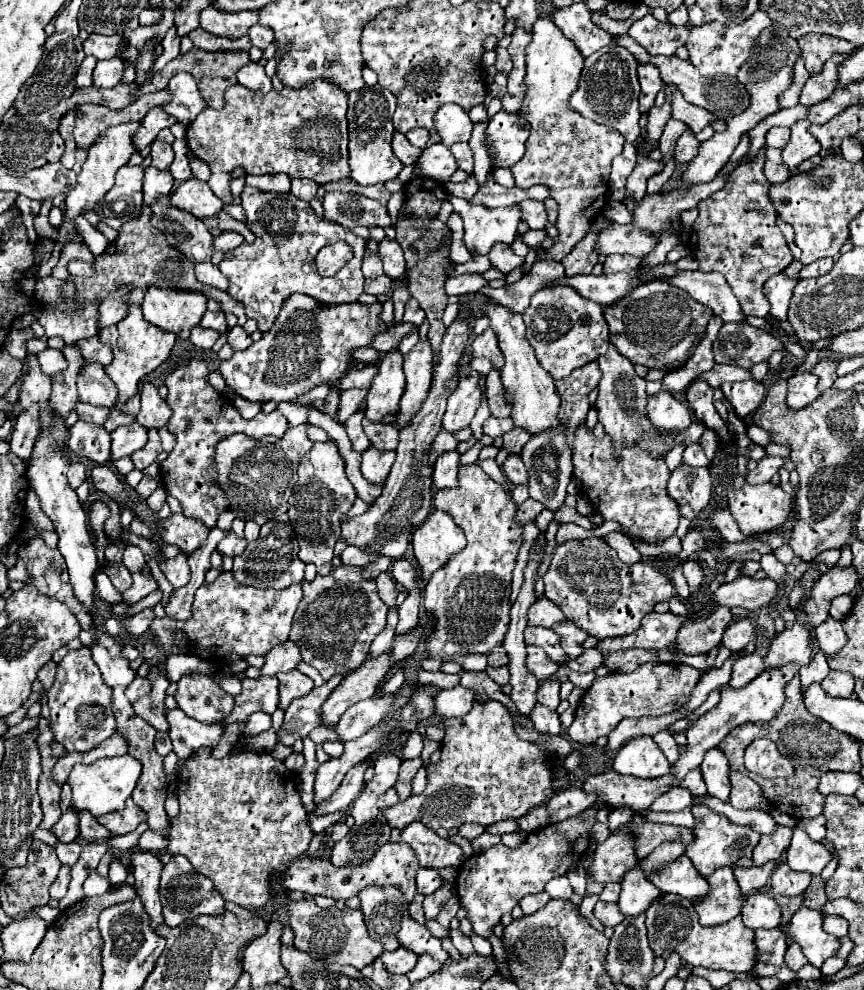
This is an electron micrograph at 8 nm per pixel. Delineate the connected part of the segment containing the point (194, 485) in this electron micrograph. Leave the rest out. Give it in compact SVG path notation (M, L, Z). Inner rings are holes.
M190 361L188 365L184 367L178 367L174 369L168 377L166 377L166 387L168 387L168 397L166 397L166 403L168 407L172 409L172 417L168 421L168 429L176 435L176 447L172 449L172 453L168 455L166 461L160 463L160 477L168 489L168 493L172 497L176 497L182 507L184 507L184 515L188 517L194 517L194 519L200 519L206 527L216 527L216 519L222 511L228 509L228 499L224 495L224 491L220 491L220 483L216 483L216 461L214 461L214 453L216 453L216 443L226 439L228 435L234 435L234 433L244 433L252 439L262 439L266 435L274 435L276 439L280 439L280 435L284 435L284 431L288 429L288 421L286 417L280 413L280 411L272 411L270 415L266 413L258 413L254 419L246 421L240 417L238 409L220 393L216 393L210 383L208 383L208 367L204 361Z

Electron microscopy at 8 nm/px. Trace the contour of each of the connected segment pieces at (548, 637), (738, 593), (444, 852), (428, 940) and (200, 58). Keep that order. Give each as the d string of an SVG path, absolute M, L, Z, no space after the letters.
M526 627L524 641L526 641L526 645L542 647L546 651L546 655L554 663L558 663L562 667L570 661L568 655L564 655L564 651L560 647L560 635L556 635L552 629L546 629L546 627Z
M742 575L732 583L720 585L720 589L712 593L712 601L724 607L744 607L744 609L758 611L776 595L776 589L778 585L772 579L758 581Z
M410 823L402 831L400 841L408 843L416 851L416 859L420 867L428 867L428 869L460 867L466 859L456 843L444 841L422 823Z
M404 913L400 931L396 933L398 941L402 947L406 947L408 951L414 951L415 954L427 954L435 959L438 959L442 965L450 959L450 955L442 949L440 939L434 937L424 925L416 923L410 913Z
M192 49L184 55L178 55L176 59L172 59L164 69L156 71L148 83L144 83L140 87L140 95L144 93L152 93L152 91L160 91L160 89L166 89L168 87L168 81L178 73L178 71L186 71L190 73L196 83L198 83L198 89L200 89L200 95L202 99L208 103L208 107L212 109L222 109L224 107L224 91L236 83L236 71L240 67L244 67L246 63L250 61L248 57L248 51L202 51L202 49Z

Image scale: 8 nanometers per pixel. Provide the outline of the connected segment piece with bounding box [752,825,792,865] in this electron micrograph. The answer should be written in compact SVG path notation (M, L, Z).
M778 825L774 829L774 833L762 835L760 843L756 845L756 851L752 855L754 857L754 865L764 865L768 861L780 859L780 855L786 851L790 839L792 839L792 829L790 827L782 827L782 825Z

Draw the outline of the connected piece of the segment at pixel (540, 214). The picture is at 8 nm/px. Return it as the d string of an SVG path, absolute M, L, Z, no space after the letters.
M526 199L520 203L520 211L522 211L522 221L530 227L530 229L544 229L546 225L546 209L542 201L532 201Z

